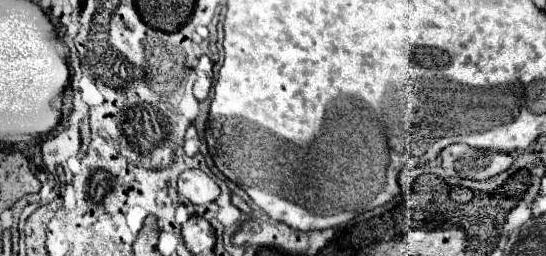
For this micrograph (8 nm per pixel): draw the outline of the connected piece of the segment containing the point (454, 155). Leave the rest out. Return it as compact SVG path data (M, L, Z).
M451 144L441 152L443 170L447 176L461 176L471 180L487 180L505 172L513 158L503 152L485 152L467 144Z

